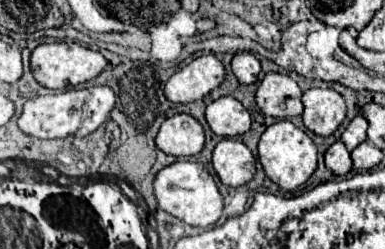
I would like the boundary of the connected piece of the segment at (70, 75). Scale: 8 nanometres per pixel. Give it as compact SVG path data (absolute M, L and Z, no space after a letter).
M66 41L66 43L44 43L44 45L38 45L34 51L32 51L32 57L30 57L30 63L32 63L32 75L34 79L48 87L48 89L58 89L58 91L64 91L66 85L74 87L74 85L80 85L80 83L86 83L94 77L98 77L104 67L106 67L106 59L98 53L98 51L92 51L80 43L74 43L74 41Z

